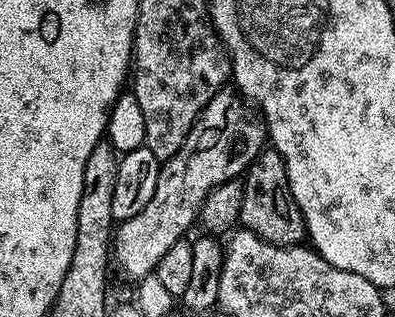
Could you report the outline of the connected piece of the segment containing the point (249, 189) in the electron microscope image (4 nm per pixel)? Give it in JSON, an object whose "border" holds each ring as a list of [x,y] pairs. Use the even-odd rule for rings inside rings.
{"border":[[[272,147],[262,149],[257,157],[256,164],[248,170],[245,182],[245,198],[243,199],[243,211],[240,224],[251,230],[264,241],[270,241],[272,245],[300,245],[303,241],[303,218],[301,209],[295,203],[293,194],[289,191],[289,175],[285,170],[285,160],[277,154]]]}

